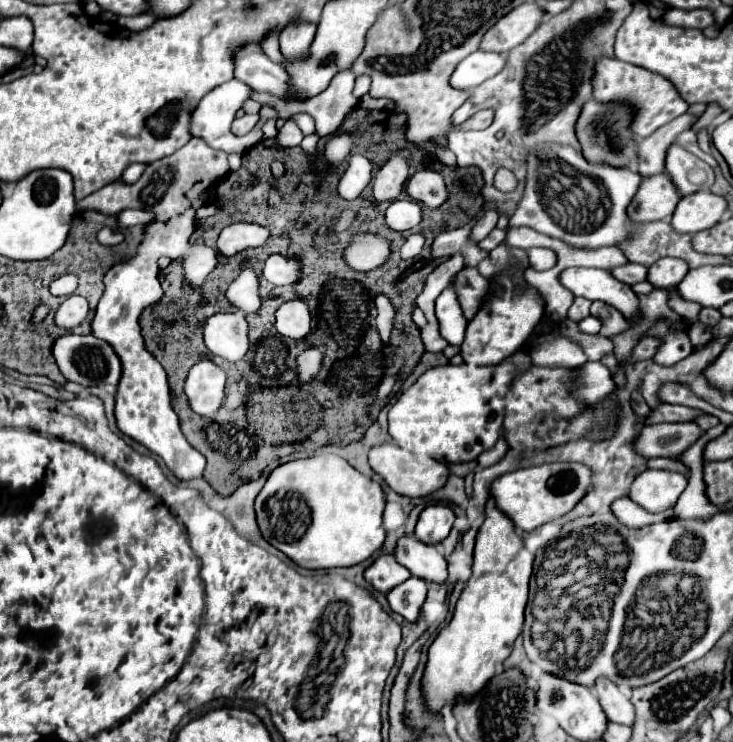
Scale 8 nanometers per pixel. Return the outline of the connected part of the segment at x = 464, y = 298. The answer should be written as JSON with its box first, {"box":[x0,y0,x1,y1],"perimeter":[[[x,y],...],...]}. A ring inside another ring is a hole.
{"box":[454,268,488,320],"perimeter":[[[462,268],[454,282],[454,292],[458,298],[458,304],[464,312],[466,320],[472,320],[476,316],[476,312],[480,310],[480,298],[484,296],[486,288],[488,288],[488,280],[484,276],[480,276],[480,272],[476,268]]]}

